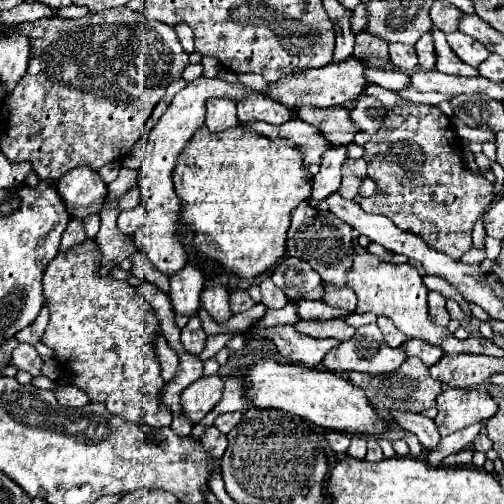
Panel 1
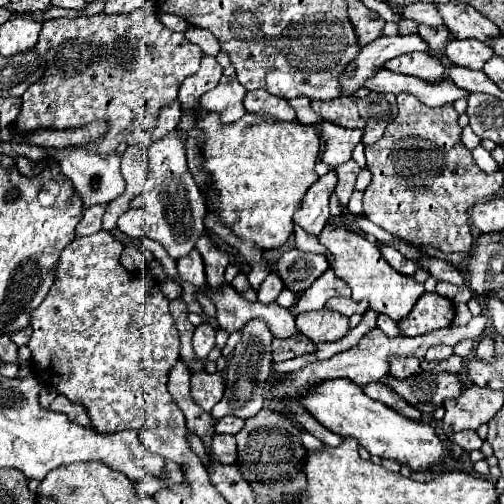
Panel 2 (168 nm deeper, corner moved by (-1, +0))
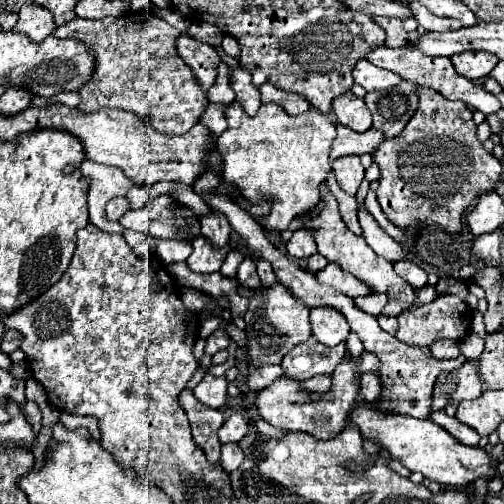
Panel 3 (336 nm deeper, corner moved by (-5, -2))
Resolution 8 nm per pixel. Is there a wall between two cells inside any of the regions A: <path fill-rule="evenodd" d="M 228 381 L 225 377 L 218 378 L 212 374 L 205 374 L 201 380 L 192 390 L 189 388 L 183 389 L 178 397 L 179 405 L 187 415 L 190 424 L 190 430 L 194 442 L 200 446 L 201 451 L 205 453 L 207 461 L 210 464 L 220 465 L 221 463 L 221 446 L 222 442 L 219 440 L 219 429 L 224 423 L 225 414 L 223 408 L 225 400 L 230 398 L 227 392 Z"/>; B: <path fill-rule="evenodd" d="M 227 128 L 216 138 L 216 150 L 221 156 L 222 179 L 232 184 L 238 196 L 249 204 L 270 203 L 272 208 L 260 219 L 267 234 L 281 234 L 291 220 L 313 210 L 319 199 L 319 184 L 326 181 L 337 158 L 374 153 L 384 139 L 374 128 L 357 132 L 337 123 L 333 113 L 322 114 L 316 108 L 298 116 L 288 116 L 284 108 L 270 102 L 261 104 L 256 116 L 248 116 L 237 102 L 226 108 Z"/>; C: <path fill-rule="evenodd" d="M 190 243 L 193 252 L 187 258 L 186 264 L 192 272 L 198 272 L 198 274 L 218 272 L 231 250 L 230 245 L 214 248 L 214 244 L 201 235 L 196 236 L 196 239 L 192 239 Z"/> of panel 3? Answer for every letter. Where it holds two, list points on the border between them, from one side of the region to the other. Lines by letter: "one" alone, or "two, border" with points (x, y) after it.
A: two, border (192, 390), (192, 393), (202, 403), (209, 407), (222, 409)
B: two, border (337, 123), (335, 125), (335, 136), (328, 150), (329, 158), (332, 160)
C: one

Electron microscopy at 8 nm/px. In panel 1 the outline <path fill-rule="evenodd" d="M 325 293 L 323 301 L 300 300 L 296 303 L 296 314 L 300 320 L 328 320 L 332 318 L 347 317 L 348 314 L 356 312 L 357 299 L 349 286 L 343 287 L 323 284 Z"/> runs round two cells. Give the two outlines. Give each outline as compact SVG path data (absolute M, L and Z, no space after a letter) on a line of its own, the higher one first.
M323 284L325 293L323 294L323 301L328 306L336 307L336 309L343 309L348 311L349 314L356 312L357 299L356 294L353 294L352 289L349 286L344 285L343 287L331 286L329 284Z
M300 300L296 302L296 314L300 320L328 320L332 318L347 317L348 311L336 309L336 307L328 306L324 301Z

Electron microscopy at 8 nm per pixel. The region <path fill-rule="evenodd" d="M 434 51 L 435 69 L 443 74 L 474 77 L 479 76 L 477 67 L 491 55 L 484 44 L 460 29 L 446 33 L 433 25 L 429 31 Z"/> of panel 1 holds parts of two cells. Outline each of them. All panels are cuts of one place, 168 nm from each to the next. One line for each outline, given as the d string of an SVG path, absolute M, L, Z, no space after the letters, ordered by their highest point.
M435 25L432 26L429 33L435 51L435 69L438 70L438 72L465 77L479 76L477 68L465 64L465 62L460 61L459 58L456 57L456 54L454 54L447 42L446 33L442 32L442 30L438 29Z
M460 29L448 33L447 42L460 61L474 68L477 68L491 55L484 44L477 42L472 36L462 33Z

